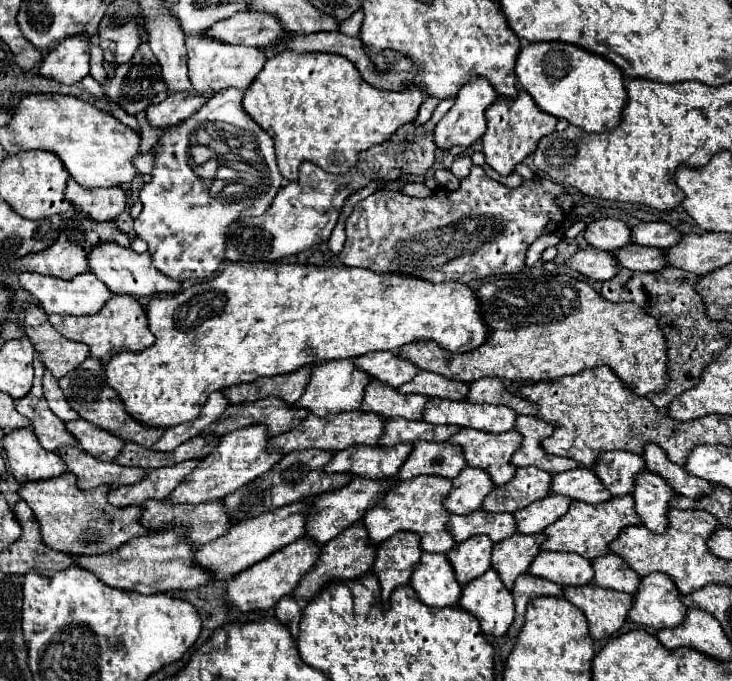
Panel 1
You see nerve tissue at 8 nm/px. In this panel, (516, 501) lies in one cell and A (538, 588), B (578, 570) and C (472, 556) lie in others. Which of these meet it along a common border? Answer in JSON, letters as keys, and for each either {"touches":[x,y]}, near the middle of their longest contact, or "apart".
{"A":"apart","B":"apart","C":"apart"}

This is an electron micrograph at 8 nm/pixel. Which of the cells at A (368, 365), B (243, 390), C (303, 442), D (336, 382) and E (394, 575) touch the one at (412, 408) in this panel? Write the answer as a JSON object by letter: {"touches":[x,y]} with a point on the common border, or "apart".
{"A":{"touches":[383,383]},"B":"apart","C":{"touches":[371,412]},"D":{"touches":[363,394]},"E":"apart"}

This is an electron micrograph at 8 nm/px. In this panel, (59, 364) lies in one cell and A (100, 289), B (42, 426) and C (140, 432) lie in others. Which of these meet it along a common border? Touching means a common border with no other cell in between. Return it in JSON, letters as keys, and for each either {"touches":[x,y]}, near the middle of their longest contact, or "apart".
{"A":{"touches":[41,307]},"B":{"touches":[40,360]},"C":{"touches":[74,368]}}

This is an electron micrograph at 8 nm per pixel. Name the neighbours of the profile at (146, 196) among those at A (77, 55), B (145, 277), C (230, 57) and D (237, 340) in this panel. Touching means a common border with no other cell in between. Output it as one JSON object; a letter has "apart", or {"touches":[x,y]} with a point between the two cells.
{"A":"apart","B":{"touches":[162,272]},"C":{"touches":[228,88]},"D":{"touches":[204,279]}}

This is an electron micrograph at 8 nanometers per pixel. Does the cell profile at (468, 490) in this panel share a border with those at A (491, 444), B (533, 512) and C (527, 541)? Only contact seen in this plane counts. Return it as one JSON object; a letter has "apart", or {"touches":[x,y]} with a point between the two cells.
{"A":{"touches":[485,471]},"B":"apart","C":"apart"}

